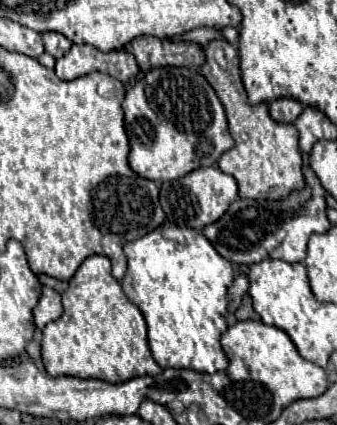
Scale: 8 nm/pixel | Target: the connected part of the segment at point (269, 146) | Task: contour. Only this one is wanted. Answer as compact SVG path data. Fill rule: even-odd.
M212 41L206 45L206 61L200 67L200 73L208 79L208 83L214 87L216 95L220 97L228 125L230 135L234 137L236 145L226 151L218 167L226 175L232 175L238 181L238 195L244 199L264 199L264 201L282 201L290 191L302 191L306 187L304 175L302 175L302 155L298 149L298 131L290 123L276 123L268 115L268 105L250 105L248 95L242 85L240 67L236 51L228 41Z

